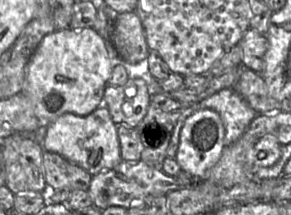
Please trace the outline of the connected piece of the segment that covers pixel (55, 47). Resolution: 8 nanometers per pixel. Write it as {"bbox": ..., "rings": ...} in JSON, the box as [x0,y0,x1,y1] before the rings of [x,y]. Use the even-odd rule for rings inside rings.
{"bbox":[22,28,115,123],"rings":[[[93,28],[55,30],[42,39],[33,53],[22,93],[32,101],[37,116],[45,123],[65,113],[87,116],[103,103],[115,58],[110,42]]]}

